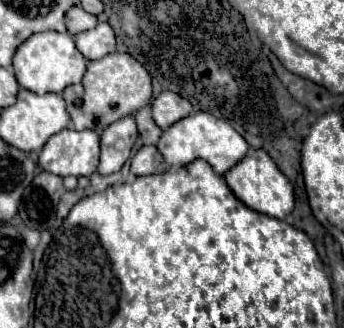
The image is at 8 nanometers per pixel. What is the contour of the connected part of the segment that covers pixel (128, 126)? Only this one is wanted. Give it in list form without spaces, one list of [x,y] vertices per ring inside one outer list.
[[[132,116],[112,122],[100,136],[102,154],[100,154],[98,172],[100,174],[118,172],[128,160],[132,144],[136,142],[136,136],[138,136],[138,130]]]

